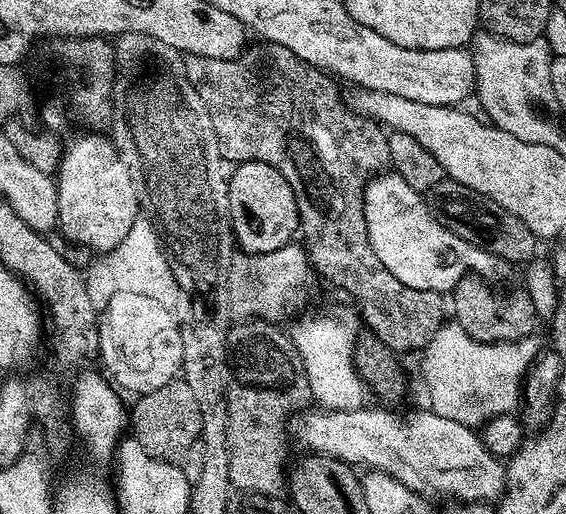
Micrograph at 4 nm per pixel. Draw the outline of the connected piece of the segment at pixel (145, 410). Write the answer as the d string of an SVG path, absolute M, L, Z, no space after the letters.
M184 379L172 380L158 390L141 395L135 402L137 404L130 408L130 432L132 428L131 435L146 454L159 460L175 461L191 443L199 441L202 418L194 393Z

